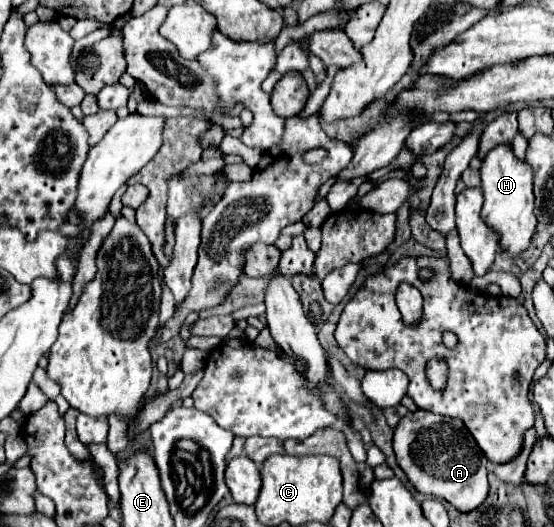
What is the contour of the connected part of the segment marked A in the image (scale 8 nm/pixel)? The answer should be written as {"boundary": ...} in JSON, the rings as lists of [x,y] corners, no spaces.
{"boundary":[[[429,411],[407,413],[395,427],[393,451],[399,467],[419,493],[441,497],[459,511],[471,511],[485,501],[489,491],[487,459],[459,419]]]}

